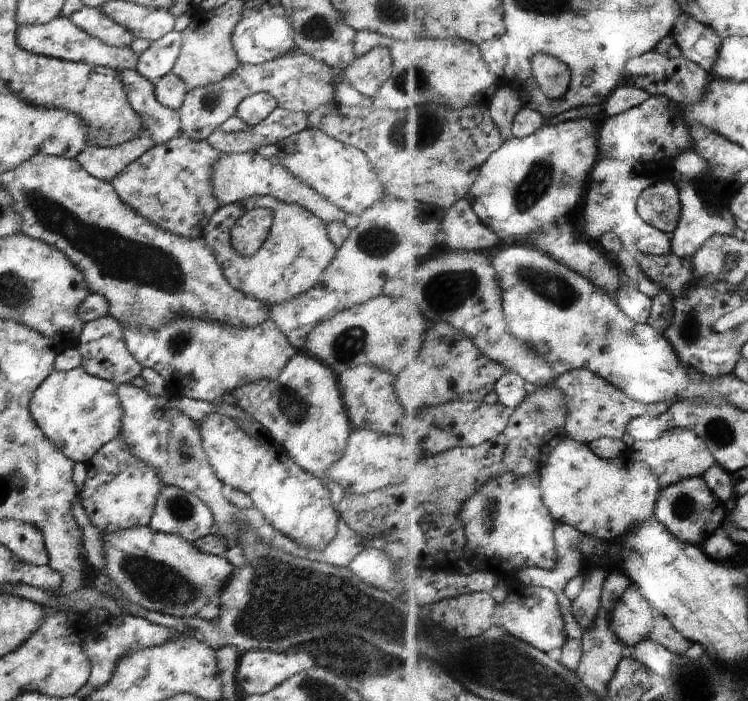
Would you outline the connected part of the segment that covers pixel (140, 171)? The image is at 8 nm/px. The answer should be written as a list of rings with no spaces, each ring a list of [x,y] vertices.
[[[178,136],[148,149],[111,183],[134,212],[148,218],[158,228],[176,236],[192,236],[192,228],[203,230],[219,207],[212,194],[212,168],[221,155],[209,140],[194,142],[186,136]]]

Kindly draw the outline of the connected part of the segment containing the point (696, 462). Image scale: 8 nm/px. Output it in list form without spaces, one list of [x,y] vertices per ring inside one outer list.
[[[674,428],[664,432],[658,439],[636,441],[633,452],[637,458],[648,464],[652,472],[655,472],[663,490],[692,477],[704,477],[717,464],[715,453],[707,445],[707,441],[695,430],[688,428]]]

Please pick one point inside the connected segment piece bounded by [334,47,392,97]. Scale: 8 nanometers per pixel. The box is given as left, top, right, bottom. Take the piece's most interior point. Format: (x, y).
(366, 73)

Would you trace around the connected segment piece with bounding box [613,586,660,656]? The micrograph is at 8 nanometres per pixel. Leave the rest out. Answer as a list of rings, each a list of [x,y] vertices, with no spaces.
[[[636,586],[630,587],[628,592],[624,594],[624,598],[622,598],[622,600],[618,602],[618,606],[614,608],[613,627],[616,636],[628,647],[626,656],[631,656],[631,649],[651,636],[652,632],[655,631],[659,615],[660,613],[655,608],[655,605],[653,605]]]

